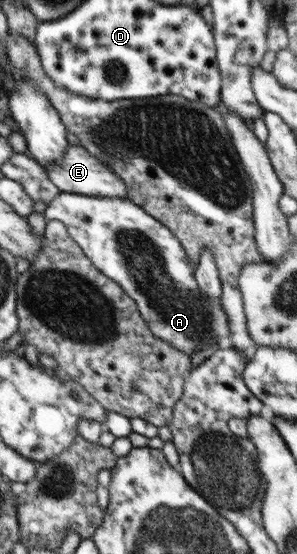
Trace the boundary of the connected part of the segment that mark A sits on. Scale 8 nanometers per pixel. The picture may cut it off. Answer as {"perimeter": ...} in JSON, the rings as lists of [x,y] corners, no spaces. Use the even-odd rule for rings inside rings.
{"perimeter":[[[61,192],[43,212],[45,219],[59,220],[65,224],[69,235],[85,252],[108,279],[118,283],[130,298],[134,299],[142,318],[148,323],[154,336],[173,344],[179,351],[191,356],[195,350],[214,351],[218,348],[226,349],[231,346],[228,319],[221,307],[221,303],[207,300],[199,291],[194,278],[195,269],[191,267],[191,260],[182,248],[178,239],[170,229],[156,220],[150,213],[134,204],[130,199],[120,197],[92,197],[78,193]]]}

